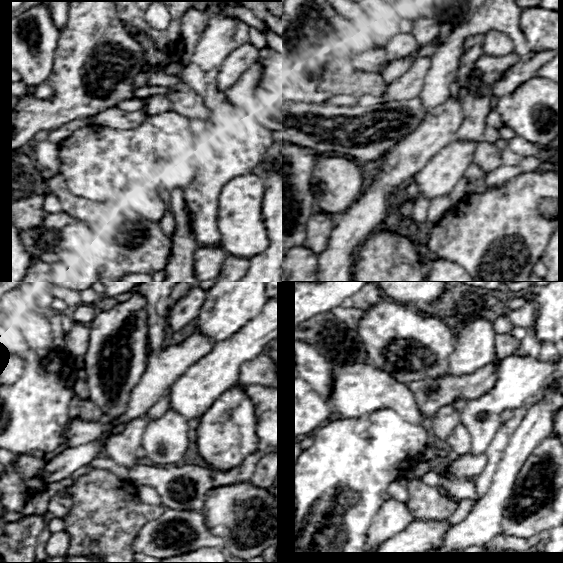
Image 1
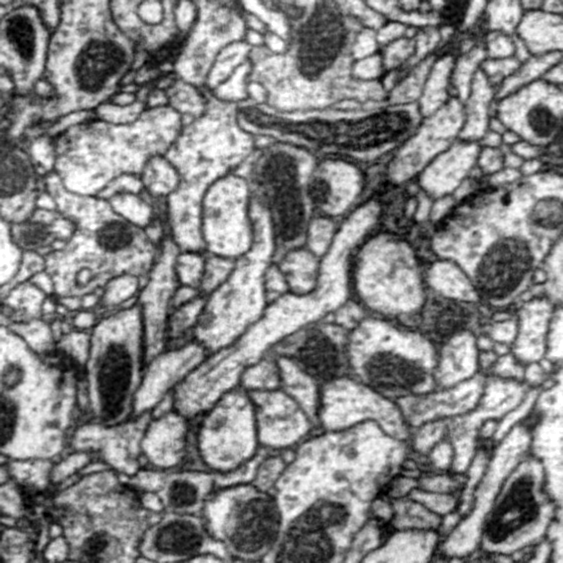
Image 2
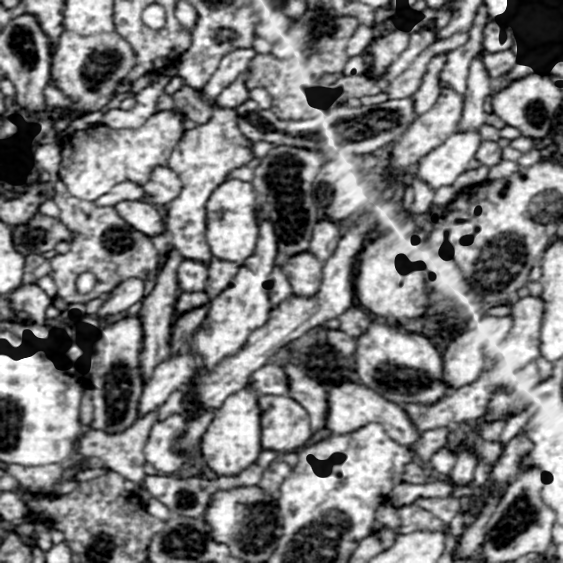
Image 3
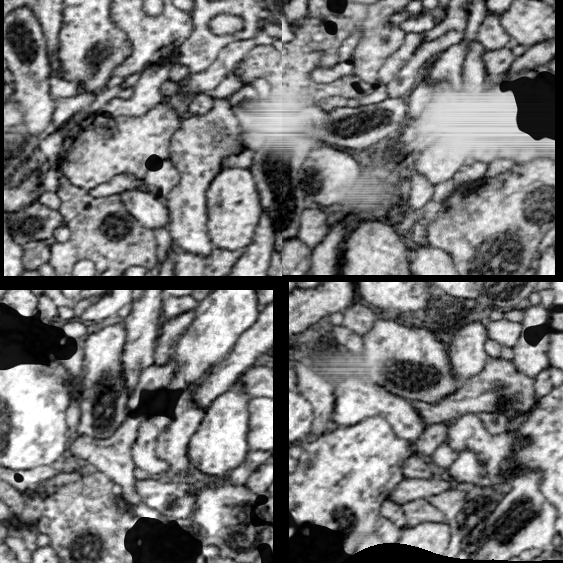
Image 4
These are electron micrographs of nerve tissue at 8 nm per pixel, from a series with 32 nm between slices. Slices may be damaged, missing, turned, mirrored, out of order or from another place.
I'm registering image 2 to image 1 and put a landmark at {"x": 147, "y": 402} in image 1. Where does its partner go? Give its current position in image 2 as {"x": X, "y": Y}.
{"x": 147, "y": 407}

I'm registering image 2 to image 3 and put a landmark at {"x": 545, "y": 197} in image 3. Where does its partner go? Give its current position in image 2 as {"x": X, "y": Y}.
{"x": 549, "y": 202}

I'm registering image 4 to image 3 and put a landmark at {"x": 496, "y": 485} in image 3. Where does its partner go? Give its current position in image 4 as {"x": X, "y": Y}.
{"x": 499, "y": 480}

